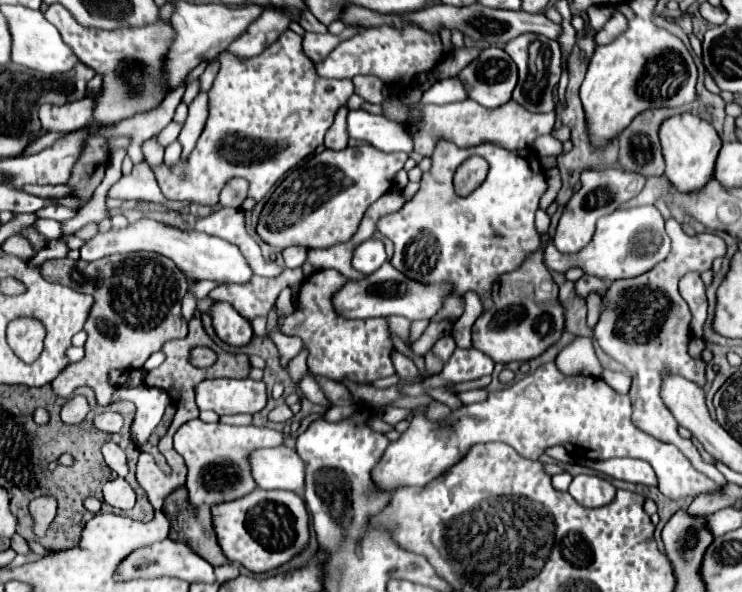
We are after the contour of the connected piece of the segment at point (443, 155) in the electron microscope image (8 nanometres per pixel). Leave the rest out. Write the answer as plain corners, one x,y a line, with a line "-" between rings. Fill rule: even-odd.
438,142
436,150
432,154
432,168
430,168
430,172
424,172
420,190
416,192
416,196
412,200
408,200
402,210
398,210
396,214
384,216
378,222
378,230
394,242
394,256
392,256
390,264
398,272
406,274
410,280
416,280
420,284
442,284
442,282
450,284
450,294
444,296
440,312
432,320
412,322
410,334
408,334
408,346
412,346
424,334
424,330
430,322
448,320
448,322
456,324
466,308
466,302
464,302
466,292
476,292
480,296
484,312
488,312
494,306
492,286
500,278
500,274
510,272
516,266
520,266
522,260
542,244
540,234
534,224
534,216
536,216
540,198
548,190
548,184
544,178
546,178
546,174
540,164
540,158
530,148
518,152
518,150
506,150
496,144
494,146
480,144
480,146
472,146
468,150
460,150
448,142
-
470,156
482,156
490,164
490,170
488,170
488,176
482,182
482,186
478,186
468,196
458,196
452,186
452,176
454,176
456,168

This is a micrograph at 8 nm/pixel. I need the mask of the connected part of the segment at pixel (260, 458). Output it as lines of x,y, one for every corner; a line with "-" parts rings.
264,448
252,454
252,476
262,490
290,490
302,496
306,464
294,448

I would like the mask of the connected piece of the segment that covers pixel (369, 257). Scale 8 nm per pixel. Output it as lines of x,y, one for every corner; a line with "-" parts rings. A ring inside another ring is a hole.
368,238
366,242
362,242
356,250
354,250
354,258
352,258
352,266
362,272
362,274
372,274
374,270
378,270
384,262
388,260
388,254
384,250
384,244
380,240

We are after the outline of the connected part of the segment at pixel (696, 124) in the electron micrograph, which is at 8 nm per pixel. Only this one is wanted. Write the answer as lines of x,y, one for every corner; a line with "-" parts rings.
678,114
672,116
660,126
660,142
662,142
662,154
666,160
666,178
672,182
672,186
682,194
694,194
702,190
710,180
714,180
714,168
716,158
720,152
720,136
708,122
702,118
696,118
692,114

